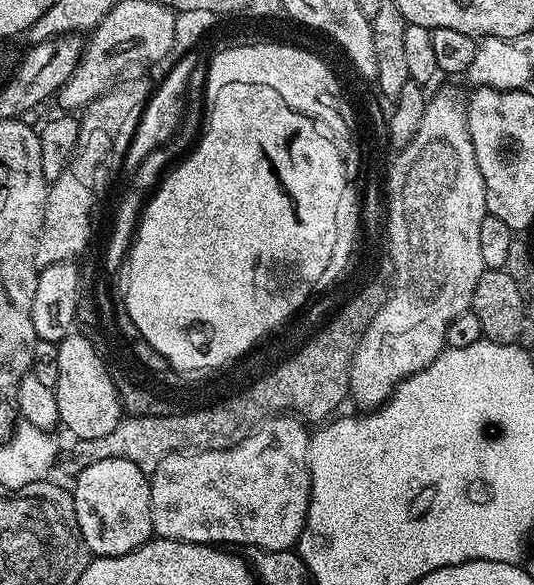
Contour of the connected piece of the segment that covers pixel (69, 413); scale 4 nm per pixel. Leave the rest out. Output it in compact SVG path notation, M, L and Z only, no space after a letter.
M74 333L57 344L59 349L59 381L56 385L60 426L78 439L104 437L119 425L123 417L121 398L112 377L92 344L88 334Z

